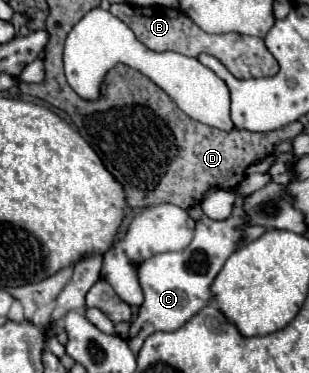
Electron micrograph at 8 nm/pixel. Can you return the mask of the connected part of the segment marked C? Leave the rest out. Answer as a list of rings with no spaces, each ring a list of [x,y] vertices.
[[[238,195],[234,213],[230,221],[210,221],[208,217],[202,217],[196,223],[196,235],[192,243],[180,251],[180,253],[160,253],[154,255],[140,265],[134,263],[134,269],[138,273],[140,287],[144,291],[144,303],[140,305],[138,314],[133,318],[132,329],[128,335],[128,345],[132,347],[134,353],[142,347],[142,341],[156,333],[156,331],[174,331],[176,327],[182,327],[194,313],[198,313],[210,299],[210,283],[222,269],[224,261],[238,249],[240,245],[240,227],[244,225],[242,221],[242,195]]]

